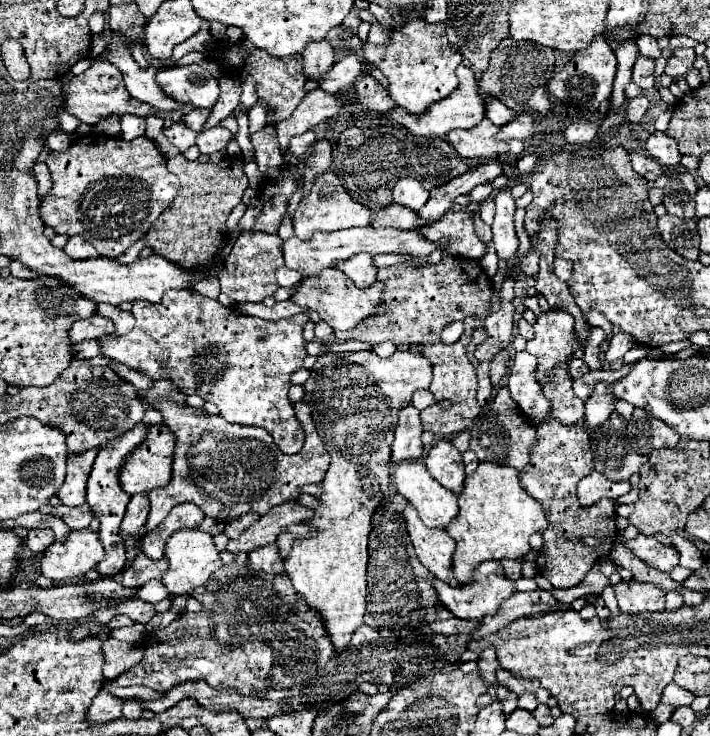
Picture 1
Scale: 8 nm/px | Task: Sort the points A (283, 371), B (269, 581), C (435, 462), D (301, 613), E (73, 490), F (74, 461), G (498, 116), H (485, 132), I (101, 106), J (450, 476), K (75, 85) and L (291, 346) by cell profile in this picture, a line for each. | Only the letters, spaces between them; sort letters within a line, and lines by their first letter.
A L
B D
C J
E F
G
H
I K

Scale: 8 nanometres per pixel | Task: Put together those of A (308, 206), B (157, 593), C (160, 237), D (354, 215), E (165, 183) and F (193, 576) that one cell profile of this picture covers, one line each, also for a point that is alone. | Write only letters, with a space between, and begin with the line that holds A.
A D
B
C
E
F

